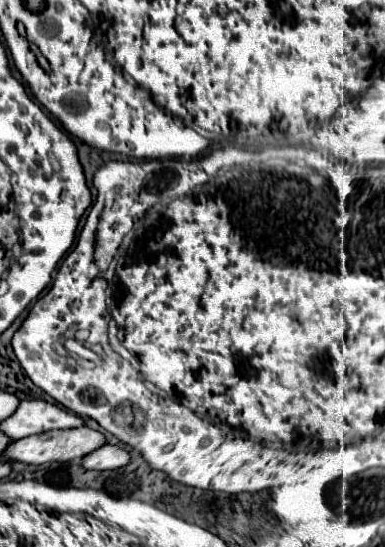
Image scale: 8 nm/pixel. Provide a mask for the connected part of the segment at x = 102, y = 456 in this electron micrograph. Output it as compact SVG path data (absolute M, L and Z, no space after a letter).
M103 445L101 449L93 451L91 455L83 457L83 461L81 461L81 465L85 469L95 469L95 471L121 469L123 465L129 465L129 463L131 463L131 453L117 445Z

